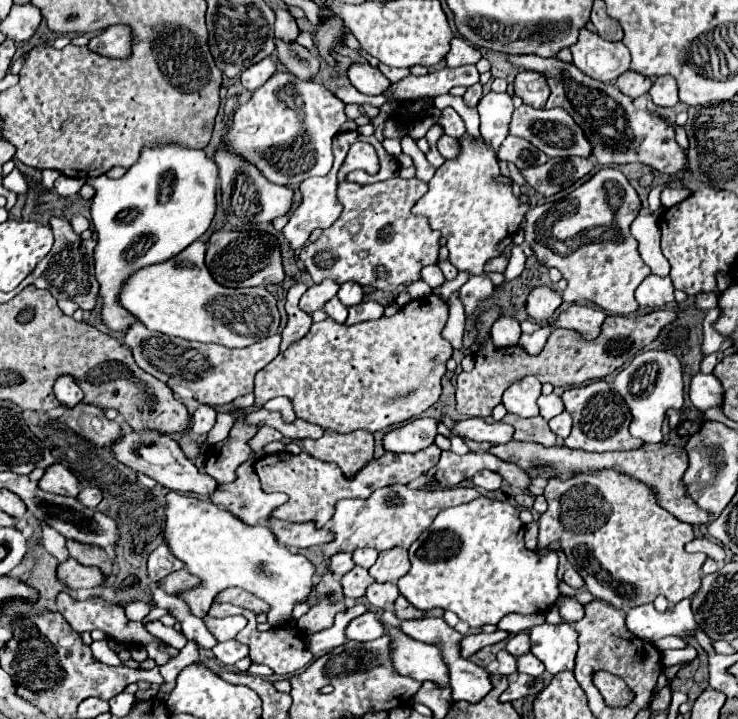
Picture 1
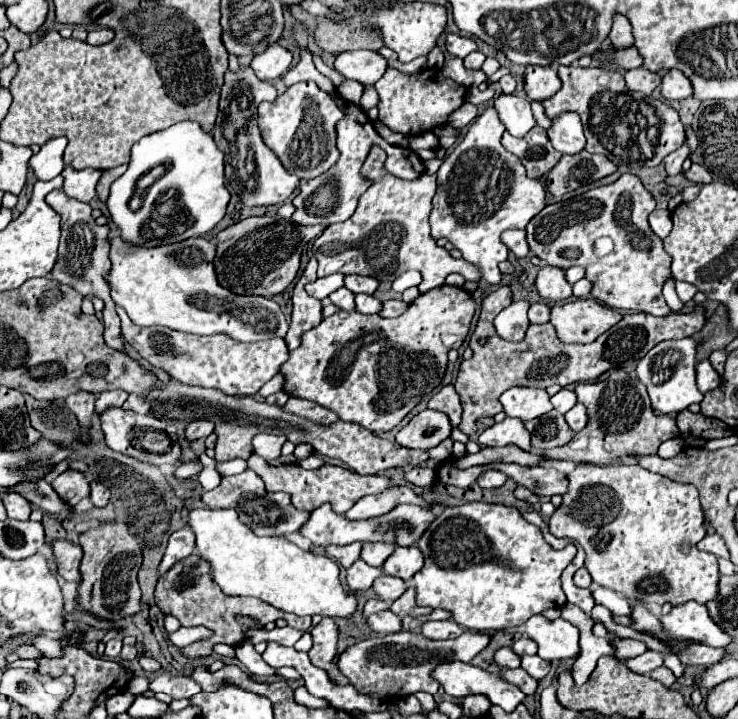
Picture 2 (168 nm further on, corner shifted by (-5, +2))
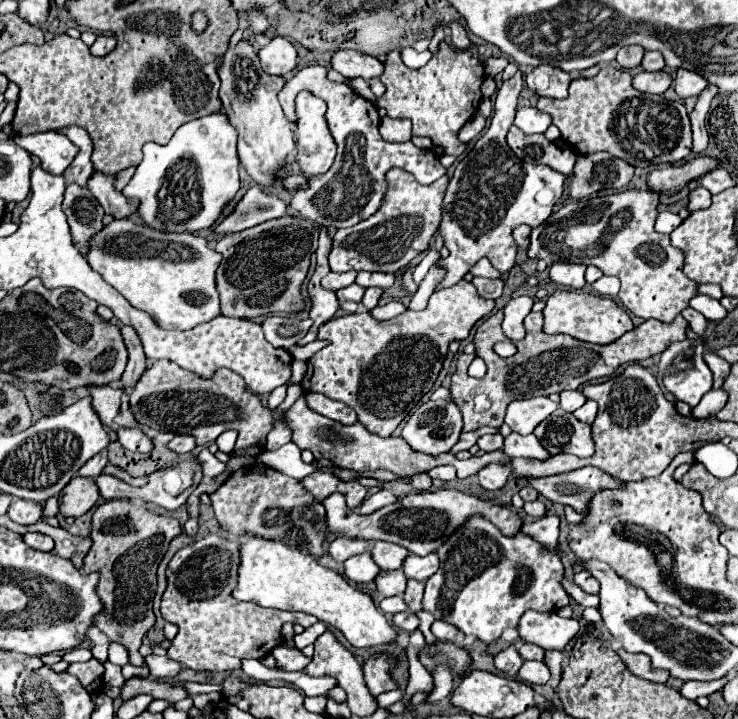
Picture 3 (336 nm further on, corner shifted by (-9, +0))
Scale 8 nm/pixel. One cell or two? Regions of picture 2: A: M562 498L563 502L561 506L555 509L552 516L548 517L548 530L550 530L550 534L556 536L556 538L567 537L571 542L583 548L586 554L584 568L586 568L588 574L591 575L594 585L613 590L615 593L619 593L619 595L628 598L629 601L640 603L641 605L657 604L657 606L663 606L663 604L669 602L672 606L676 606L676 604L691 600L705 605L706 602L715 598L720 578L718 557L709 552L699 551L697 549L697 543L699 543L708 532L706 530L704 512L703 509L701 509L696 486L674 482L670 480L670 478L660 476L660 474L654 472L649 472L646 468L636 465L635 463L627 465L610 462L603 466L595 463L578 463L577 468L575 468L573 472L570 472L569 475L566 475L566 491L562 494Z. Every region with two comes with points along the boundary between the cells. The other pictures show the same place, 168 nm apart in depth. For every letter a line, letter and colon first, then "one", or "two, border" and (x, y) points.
A: one

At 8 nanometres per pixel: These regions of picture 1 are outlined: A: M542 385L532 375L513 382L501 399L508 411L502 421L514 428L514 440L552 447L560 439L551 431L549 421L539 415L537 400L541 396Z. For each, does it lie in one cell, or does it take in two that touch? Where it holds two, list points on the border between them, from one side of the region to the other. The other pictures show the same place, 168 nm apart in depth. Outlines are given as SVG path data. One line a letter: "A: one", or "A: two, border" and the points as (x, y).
A: two, border (508, 413), (514, 413), (522, 417), (539, 415)

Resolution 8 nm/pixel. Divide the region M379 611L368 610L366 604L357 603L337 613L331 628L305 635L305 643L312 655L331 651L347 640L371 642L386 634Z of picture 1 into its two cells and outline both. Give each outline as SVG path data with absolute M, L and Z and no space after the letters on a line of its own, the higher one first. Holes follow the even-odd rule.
M357 603L355 606L350 606L337 613L334 616L334 623L331 628L317 632L317 634L305 635L305 643L312 655L320 655L323 652L331 651L348 639L346 636L346 627L351 620L361 616L368 610L366 604Z
M367 610L348 624L346 627L347 639L362 643L380 639L386 634L386 626L380 619L379 611Z

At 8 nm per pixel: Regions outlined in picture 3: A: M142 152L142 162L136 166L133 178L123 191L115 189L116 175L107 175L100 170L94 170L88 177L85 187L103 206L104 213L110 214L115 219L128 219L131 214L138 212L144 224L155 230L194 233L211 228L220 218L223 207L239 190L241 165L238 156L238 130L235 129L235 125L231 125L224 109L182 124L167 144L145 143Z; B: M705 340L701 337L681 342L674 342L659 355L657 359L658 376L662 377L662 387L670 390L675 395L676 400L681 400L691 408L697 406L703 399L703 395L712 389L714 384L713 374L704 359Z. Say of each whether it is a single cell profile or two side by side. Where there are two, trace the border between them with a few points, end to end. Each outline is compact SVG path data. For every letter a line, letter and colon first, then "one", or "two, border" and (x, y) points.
A: two, border (123, 191), (124, 195), (136, 198), (139, 201), (138, 211)
B: one

